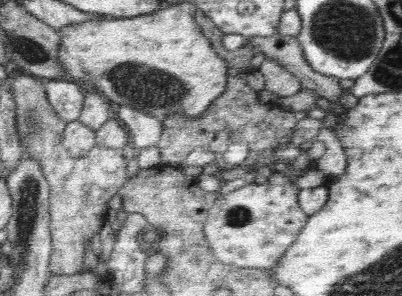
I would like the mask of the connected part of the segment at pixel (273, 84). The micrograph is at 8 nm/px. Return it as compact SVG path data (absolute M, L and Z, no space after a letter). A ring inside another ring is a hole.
M264 59L258 71L264 75L266 81L264 90L271 91L277 97L293 96L294 93L304 90L297 76L291 74L274 59Z

